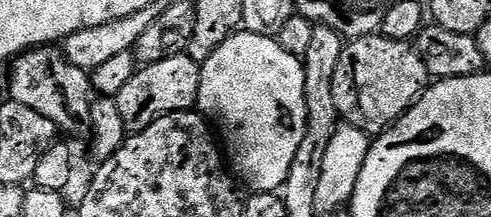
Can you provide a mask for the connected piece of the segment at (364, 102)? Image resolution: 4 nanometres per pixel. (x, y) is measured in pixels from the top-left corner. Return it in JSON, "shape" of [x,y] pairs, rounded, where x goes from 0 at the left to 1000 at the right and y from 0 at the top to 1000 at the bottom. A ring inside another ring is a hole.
{"shape":[[[772,152],[739,161],[735,180],[719,180],[703,212],[688,318],[680,332],[680,484],[686,535],[699,562],[721,576],[764,631],[776,604],[790,599],[876,396],[876,350],[864,258],[829,180],[796,180]]]}

